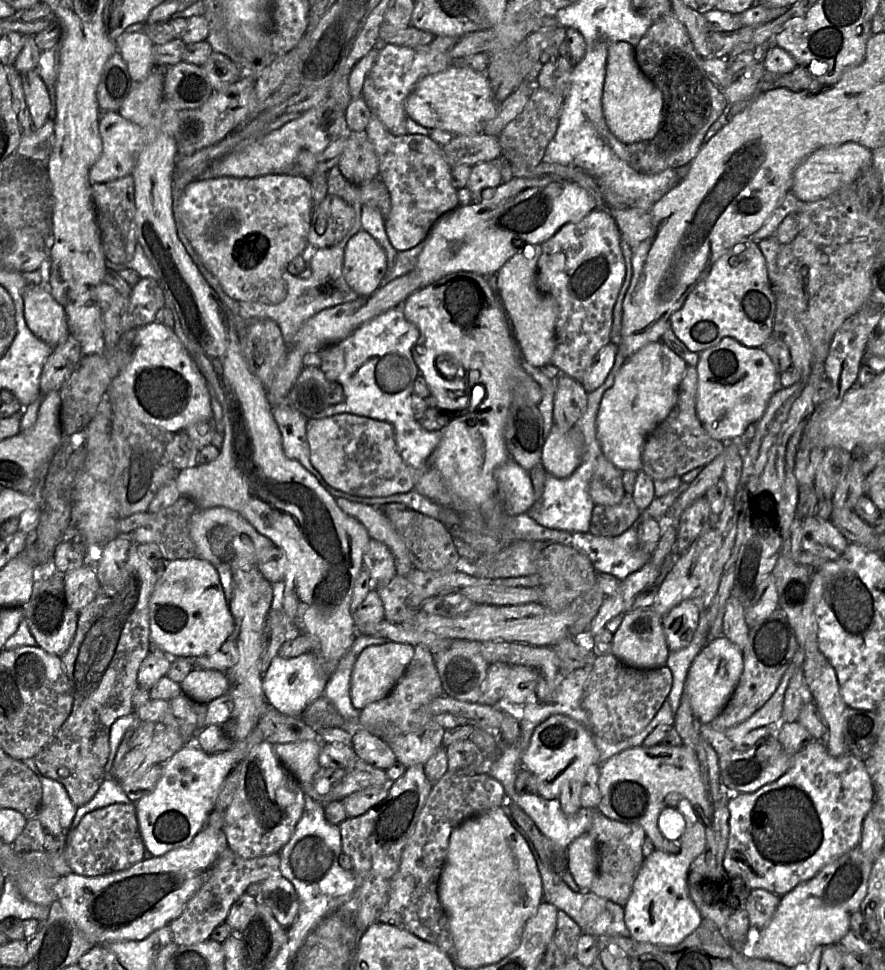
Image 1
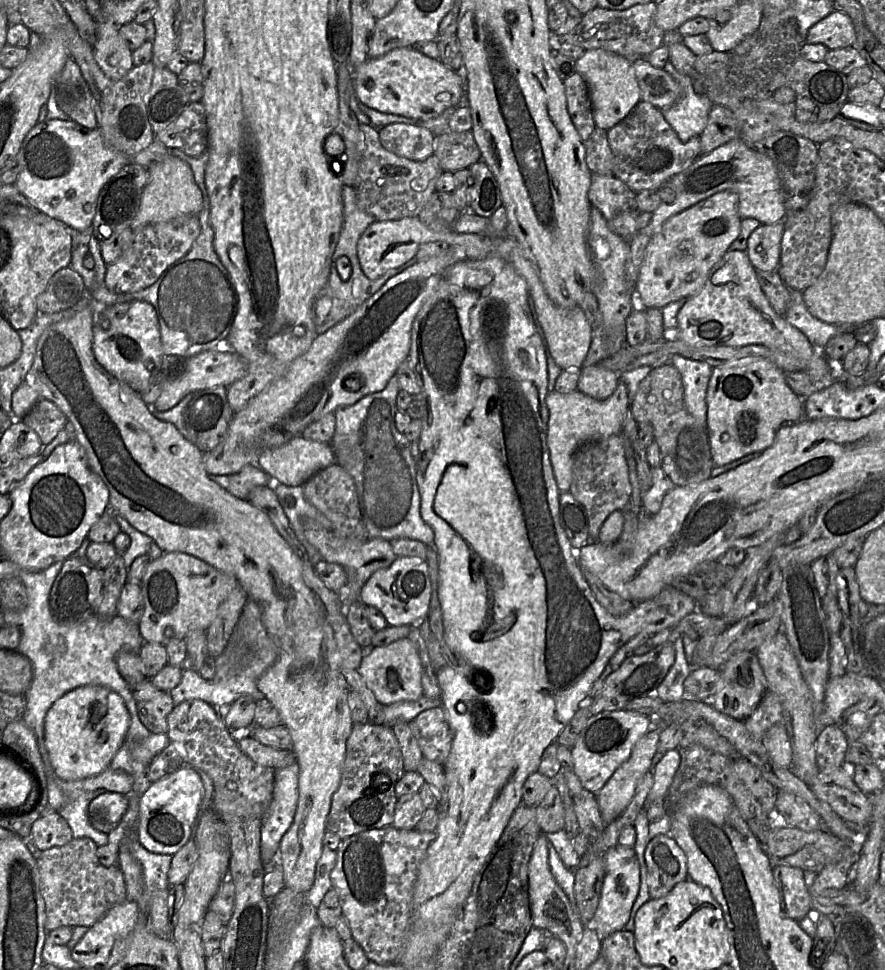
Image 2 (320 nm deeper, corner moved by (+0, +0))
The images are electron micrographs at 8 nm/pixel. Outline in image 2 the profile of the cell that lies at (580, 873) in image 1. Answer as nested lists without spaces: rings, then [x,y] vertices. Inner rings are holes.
[[[620,844],[605,852],[606,874],[600,901],[593,919],[586,928],[594,930],[601,941],[624,929],[640,889],[640,866],[633,848]]]

